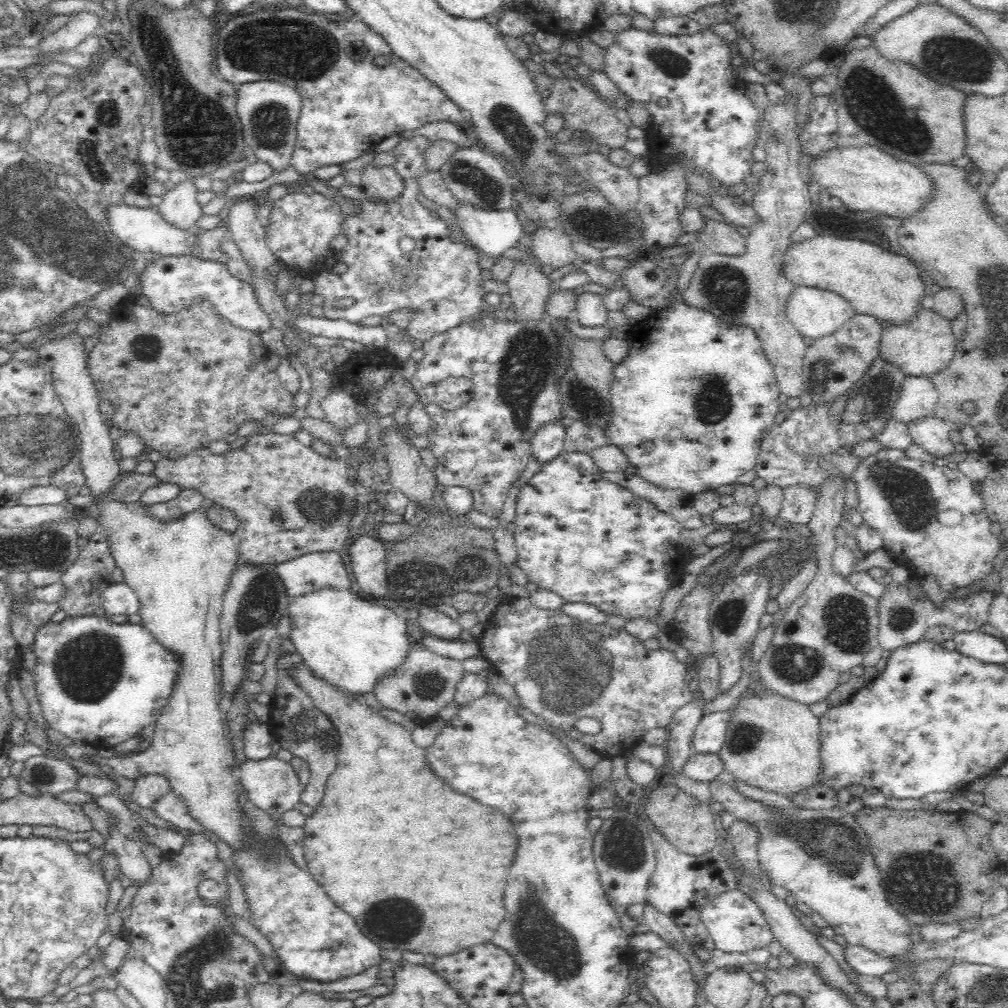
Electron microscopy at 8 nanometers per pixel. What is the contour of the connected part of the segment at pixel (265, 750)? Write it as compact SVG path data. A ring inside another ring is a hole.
M249 717L243 730L243 753L247 760L260 760L272 754L273 736L267 723Z

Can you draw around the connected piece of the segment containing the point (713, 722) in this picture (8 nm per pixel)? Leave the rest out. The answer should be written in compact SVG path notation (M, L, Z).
M730 710L704 715L691 738L692 753L718 753L725 742L725 730Z

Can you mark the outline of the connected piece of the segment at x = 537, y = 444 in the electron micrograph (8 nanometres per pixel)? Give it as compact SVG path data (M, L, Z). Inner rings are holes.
M561 418L540 426L531 439L533 457L542 463L556 458L563 452L566 432L566 426L562 424Z

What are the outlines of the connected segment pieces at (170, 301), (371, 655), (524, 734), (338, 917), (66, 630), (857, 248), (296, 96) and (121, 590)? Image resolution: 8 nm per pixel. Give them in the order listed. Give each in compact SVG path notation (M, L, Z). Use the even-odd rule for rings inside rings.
M192 254L178 257L164 255L149 262L139 278L142 279L142 295L148 297L160 314L174 314L188 304L209 301L218 314L234 326L255 333L266 332L273 327L268 313L258 304L250 283L240 280L238 273L232 273L229 265Z
M320 587L313 591L308 591L307 593L301 594L297 597L289 598L289 603L287 606L286 614L290 618L290 640L292 644L296 647L296 653L298 653L303 660L303 665L309 667L312 672L318 677L322 678L324 681L336 685L342 690L346 690L352 694L366 694L371 692L372 685L377 681L377 678L386 671L397 667L400 664L400 661L405 657L408 645L410 644L410 639L408 634L406 634L406 622L400 620L400 616L395 610L392 610L394 607L386 607L380 604L372 604L368 600L362 600L361 594L353 594L350 589L340 589L340 587Z
M492 689L486 691L472 702L464 702L460 710L445 721L444 726L436 733L436 738L425 746L425 760L428 768L452 788L460 788L456 792L468 794L488 806L498 808L508 818L548 817L565 810L588 804L592 782L587 769L575 758L562 742L556 732L552 734L536 724L522 718L506 698L495 694Z
M239 781L235 786L235 797L241 814L243 843L239 849L232 850L232 870L246 896L246 912L251 924L270 942L284 970L297 980L333 982L360 975L364 970L380 964L382 949L363 934L350 914L336 907L324 887L312 878L308 870L302 870L294 862L292 852L280 838L280 828L276 826L272 814L256 806Z
M92 614L90 616L82 616L80 618L70 618L69 616L62 619L61 622L52 620L48 624L44 624L42 628L37 629L38 634L34 638L32 646L30 646L36 656L36 666L34 668L33 680L35 681L35 689L37 699L40 700L42 715L45 718L46 727L52 728L63 736L68 736L70 740L76 743L87 743L96 749L113 748L116 744L126 741L129 738L139 735L140 731L149 724L154 724L158 720L164 706L168 705L168 700L174 692L174 686L178 682L180 676L180 668L182 668L182 655L174 653L172 649L168 649L160 639L154 637L154 633L144 627L141 623L132 624L129 621L125 624L116 624L110 618L104 615Z
M814 235L808 240L790 243L783 252L779 262L781 275L797 286L815 286L824 290L836 291L848 299L856 313L867 314L880 321L903 323L920 306L925 297L924 283L920 277L920 270L901 251L892 254L878 244L858 240L858 238L834 238L834 236Z
M260 80L237 86L238 104L236 111L242 121L244 141L248 143L258 161L267 162L274 174L282 174L289 165L289 156L297 137L297 120L301 113L300 94L290 86Z
M124 581L112 583L100 594L99 607L104 608L108 616L116 616L116 614L130 616L130 614L138 613L139 606L140 601L136 591Z

